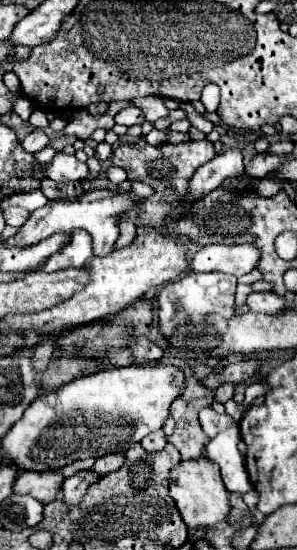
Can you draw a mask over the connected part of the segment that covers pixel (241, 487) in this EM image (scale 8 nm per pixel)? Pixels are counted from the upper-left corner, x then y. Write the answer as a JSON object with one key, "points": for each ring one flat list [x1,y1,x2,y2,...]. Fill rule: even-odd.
{"points":[[231,427,231,429,219,433,217,437,213,437,207,443,205,457,209,461,213,461,215,465,219,465,227,491,235,491,235,493,243,495,249,489,253,489,253,485,251,485,249,475,245,471,245,459,237,451,237,441,239,439,241,437,239,437,237,427]]}

